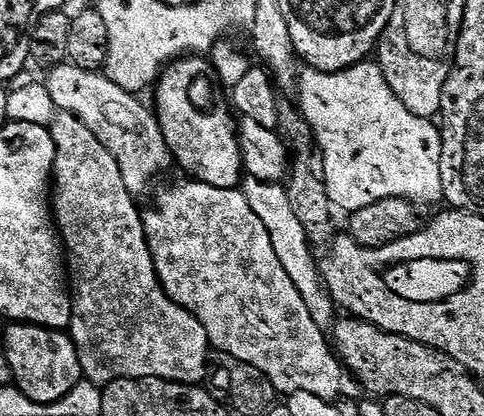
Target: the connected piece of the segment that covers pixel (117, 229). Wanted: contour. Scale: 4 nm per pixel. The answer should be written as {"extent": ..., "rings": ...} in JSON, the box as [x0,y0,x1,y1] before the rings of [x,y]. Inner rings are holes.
{"extent":[48,112,212,387],"rings":[[[61,112],[55,113],[55,115],[54,123],[49,123],[48,126],[52,140],[56,144],[56,160],[52,175],[52,217],[65,253],[68,255],[68,289],[74,299],[68,333],[76,344],[83,379],[100,387],[106,386],[117,378],[163,378],[173,382],[183,382],[189,386],[205,383],[208,363],[212,357],[212,347],[204,332],[204,324],[200,324],[200,320],[196,320],[196,316],[192,316],[192,312],[180,308],[164,292],[152,260],[150,242],[146,238],[143,211],[141,209],[138,211],[138,206],[134,203],[137,202],[135,195],[128,192],[128,184],[124,184],[124,176],[120,176],[120,164],[116,164],[112,152],[108,152],[108,148],[104,148],[104,144],[100,144],[100,140],[96,140],[96,136],[92,136],[92,132],[88,132],[86,125],[76,116]]]}

